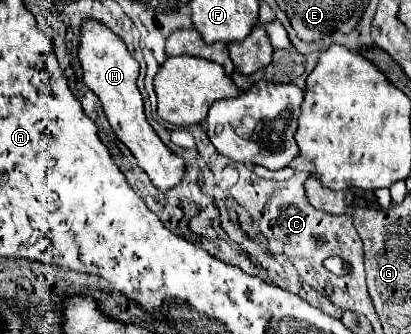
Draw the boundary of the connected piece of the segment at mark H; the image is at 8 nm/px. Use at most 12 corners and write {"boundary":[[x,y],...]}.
{"boundary":[[94,18],[80,24],[84,84],[156,188],[184,160],[154,132],[136,86],[138,62]]}

